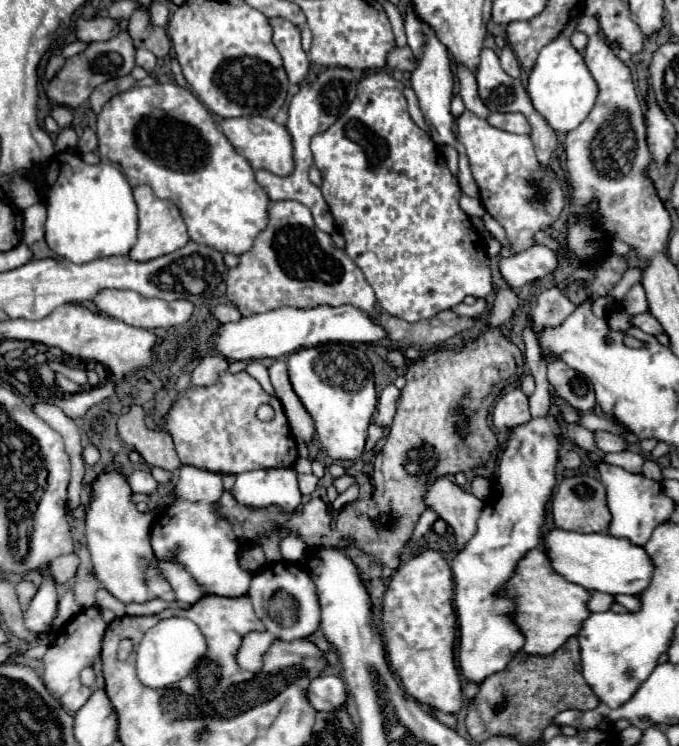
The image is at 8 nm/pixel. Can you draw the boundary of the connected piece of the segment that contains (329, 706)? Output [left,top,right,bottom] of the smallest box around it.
[307,674,345,712]

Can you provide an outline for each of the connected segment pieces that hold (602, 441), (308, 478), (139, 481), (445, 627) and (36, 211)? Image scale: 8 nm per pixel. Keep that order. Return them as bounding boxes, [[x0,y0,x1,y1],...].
[[595,432,629,452],[297,474,317,494],[127,470,157,494],[383,550,463,714],[23,202,45,246]]

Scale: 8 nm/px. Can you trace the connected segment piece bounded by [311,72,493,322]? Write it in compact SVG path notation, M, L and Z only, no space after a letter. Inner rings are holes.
M377 72L377 74L369 74L365 76L359 84L357 84L357 96L351 102L351 106L345 110L345 114L339 116L339 120L335 124L331 124L331 128L327 128L325 132L319 132L311 138L311 150L313 150L313 160L315 166L319 168L321 176L323 176L323 184L321 184L321 192L323 198L335 218L335 226L341 232L341 236L345 238L347 246L345 252L351 256L351 260L361 268L361 272L365 274L365 280L371 284L371 288L375 290L377 302L379 306L397 318L403 318L407 322L417 322L423 318L431 318L441 310L449 310L457 304L463 302L465 296L475 296L475 298L487 298L493 292L493 280L491 280L491 266L489 266L489 256L485 254L485 240L483 236L473 228L469 216L459 208L459 198L461 198L461 190L457 184L457 178L451 174L451 170L447 168L445 158L439 154L435 142L431 140L431 136L421 130L413 118L409 116L407 110L407 100L403 96L403 84L399 80L395 80L393 76L385 74L385 72Z

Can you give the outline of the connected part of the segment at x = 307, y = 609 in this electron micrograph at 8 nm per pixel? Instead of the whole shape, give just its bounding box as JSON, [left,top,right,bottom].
[247,562,319,640]

